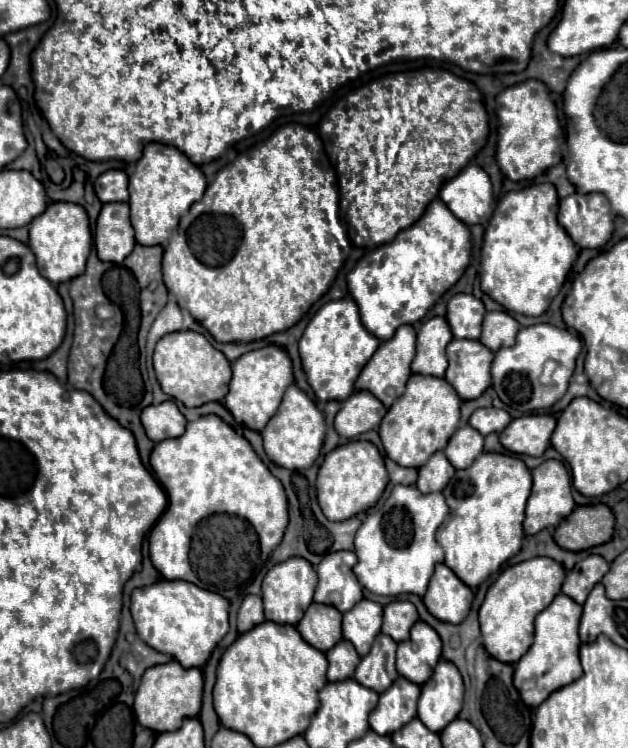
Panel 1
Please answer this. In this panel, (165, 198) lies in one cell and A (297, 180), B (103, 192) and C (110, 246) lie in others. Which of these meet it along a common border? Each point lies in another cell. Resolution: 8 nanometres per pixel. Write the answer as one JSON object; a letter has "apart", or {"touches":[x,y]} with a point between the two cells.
{"A":{"touches":[188,215]},"B":{"touches":[127,187]},"C":{"touches":[131,222]}}

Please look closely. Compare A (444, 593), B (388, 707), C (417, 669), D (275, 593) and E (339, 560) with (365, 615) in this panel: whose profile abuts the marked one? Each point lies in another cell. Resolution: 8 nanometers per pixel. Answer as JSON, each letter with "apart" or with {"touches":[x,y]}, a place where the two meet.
{"A":"apart","B":"apart","C":"apart","D":"apart","E":{"touches":[353,606]}}

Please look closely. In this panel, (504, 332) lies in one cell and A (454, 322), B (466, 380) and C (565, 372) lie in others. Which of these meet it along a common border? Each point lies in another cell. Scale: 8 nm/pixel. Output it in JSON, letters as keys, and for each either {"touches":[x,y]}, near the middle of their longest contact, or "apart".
{"A":{"touches":[481,325]},"B":{"touches":[485,346]},"C":{"touches":[510,345]}}

